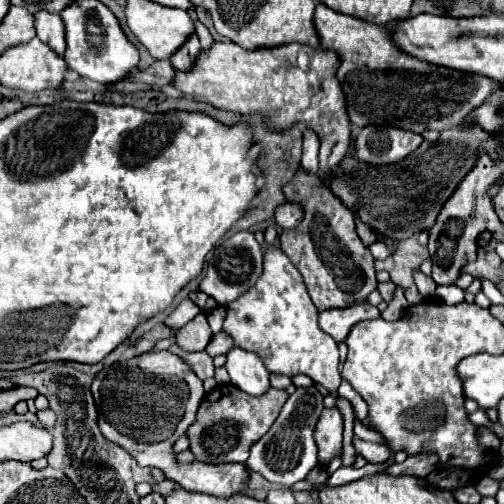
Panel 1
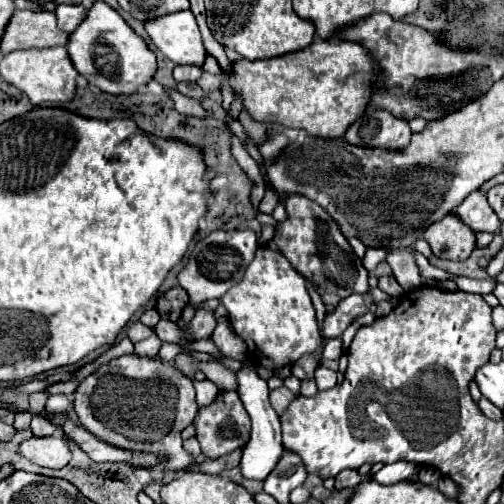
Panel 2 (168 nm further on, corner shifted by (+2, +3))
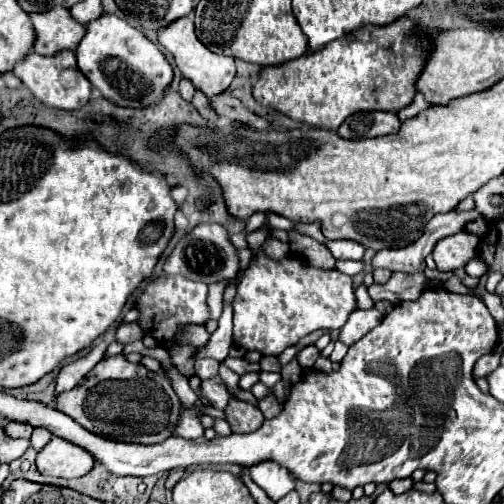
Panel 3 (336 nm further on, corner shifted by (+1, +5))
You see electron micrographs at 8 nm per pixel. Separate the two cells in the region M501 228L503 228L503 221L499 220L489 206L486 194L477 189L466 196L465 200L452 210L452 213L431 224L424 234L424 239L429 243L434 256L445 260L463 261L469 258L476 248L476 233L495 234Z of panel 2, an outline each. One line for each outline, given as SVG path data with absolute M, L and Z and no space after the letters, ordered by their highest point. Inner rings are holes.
M479 189L471 192L465 200L452 210L452 215L459 218L473 232L495 234L503 228L503 221L489 206L486 194Z
M452 213L427 228L424 239L434 256L445 260L463 261L476 248L476 232Z

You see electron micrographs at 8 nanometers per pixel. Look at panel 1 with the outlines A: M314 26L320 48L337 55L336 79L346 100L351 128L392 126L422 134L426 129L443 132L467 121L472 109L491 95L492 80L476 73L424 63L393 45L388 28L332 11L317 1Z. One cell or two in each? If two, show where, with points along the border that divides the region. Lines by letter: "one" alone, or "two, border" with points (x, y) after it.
A: one

